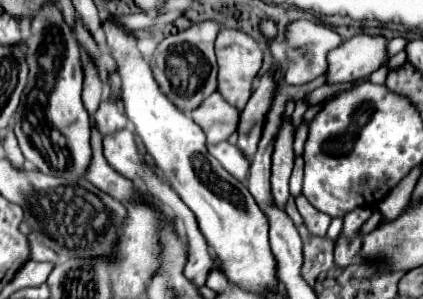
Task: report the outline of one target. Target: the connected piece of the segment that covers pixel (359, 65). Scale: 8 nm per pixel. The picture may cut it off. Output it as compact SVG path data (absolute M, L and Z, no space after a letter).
M356 35L328 53L326 83L352 83L374 73L386 61L386 39Z

